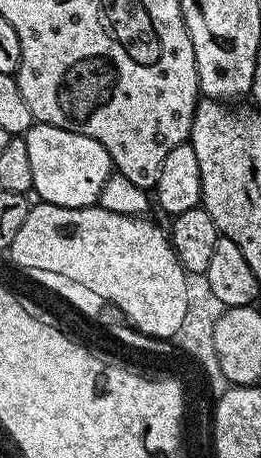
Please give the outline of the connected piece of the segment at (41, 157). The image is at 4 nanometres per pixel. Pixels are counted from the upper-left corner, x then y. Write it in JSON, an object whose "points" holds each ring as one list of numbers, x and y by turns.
{"points":[[32,124,26,134,29,163,33,163,33,193,42,204,90,209,98,202,105,179,113,172,111,156,97,139,52,125]]}

